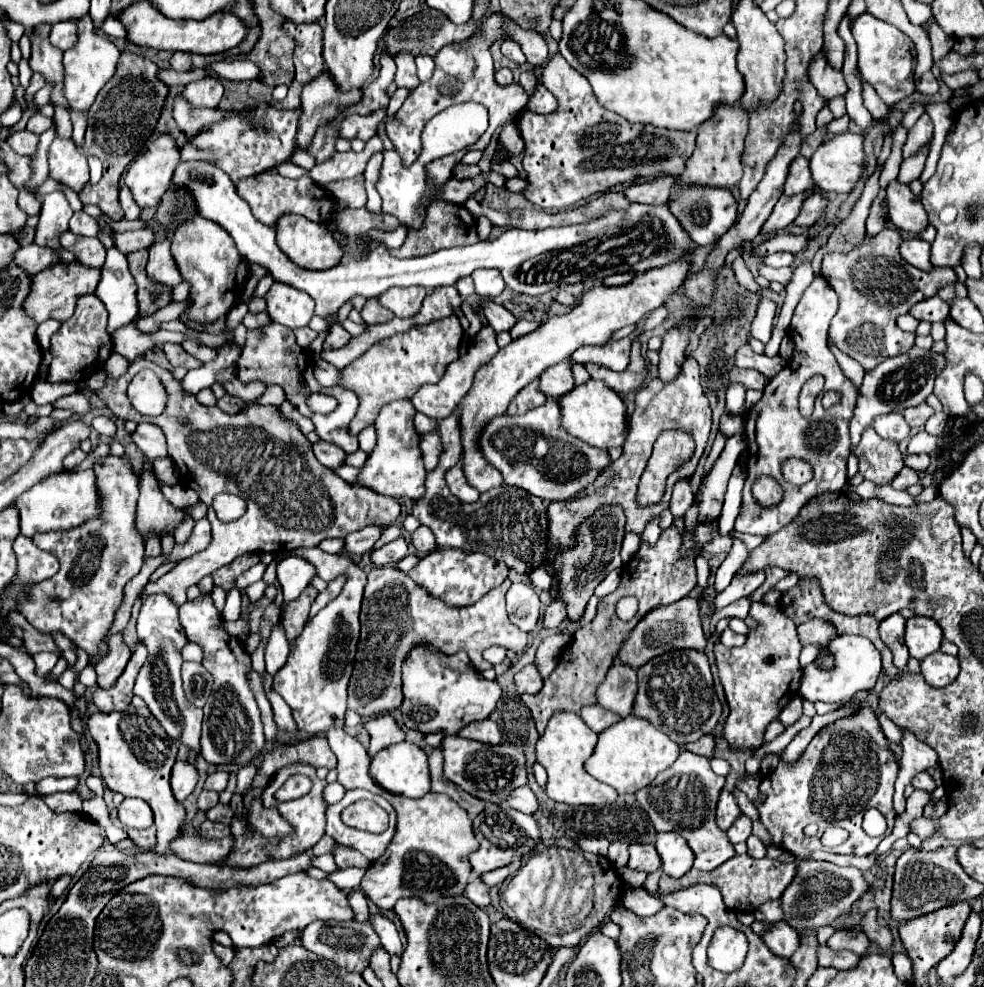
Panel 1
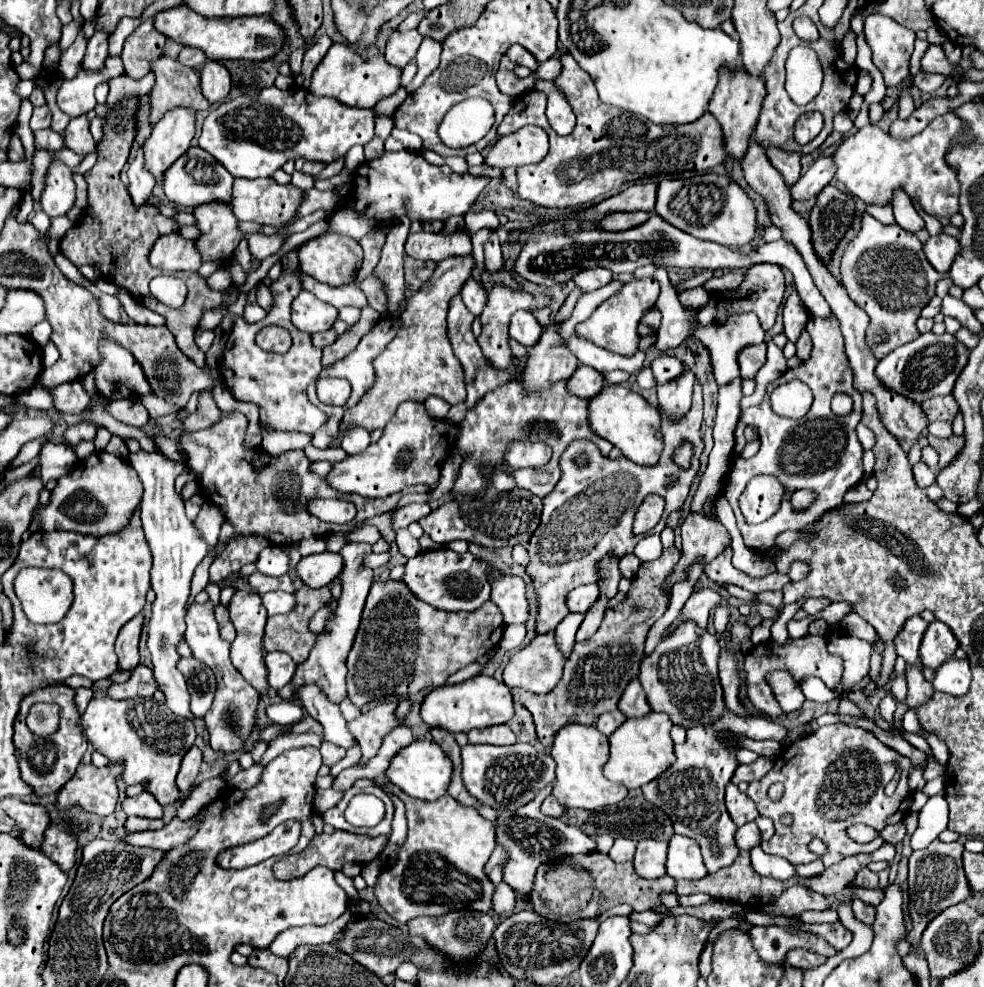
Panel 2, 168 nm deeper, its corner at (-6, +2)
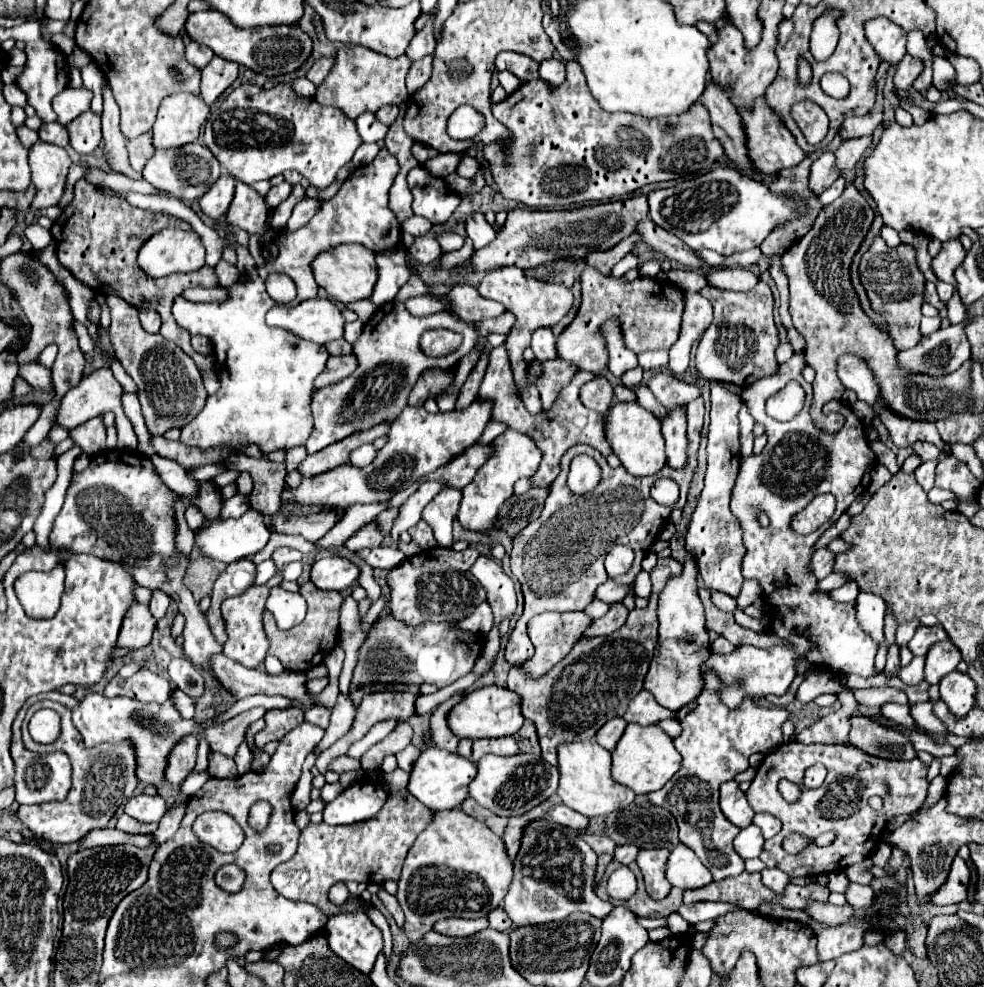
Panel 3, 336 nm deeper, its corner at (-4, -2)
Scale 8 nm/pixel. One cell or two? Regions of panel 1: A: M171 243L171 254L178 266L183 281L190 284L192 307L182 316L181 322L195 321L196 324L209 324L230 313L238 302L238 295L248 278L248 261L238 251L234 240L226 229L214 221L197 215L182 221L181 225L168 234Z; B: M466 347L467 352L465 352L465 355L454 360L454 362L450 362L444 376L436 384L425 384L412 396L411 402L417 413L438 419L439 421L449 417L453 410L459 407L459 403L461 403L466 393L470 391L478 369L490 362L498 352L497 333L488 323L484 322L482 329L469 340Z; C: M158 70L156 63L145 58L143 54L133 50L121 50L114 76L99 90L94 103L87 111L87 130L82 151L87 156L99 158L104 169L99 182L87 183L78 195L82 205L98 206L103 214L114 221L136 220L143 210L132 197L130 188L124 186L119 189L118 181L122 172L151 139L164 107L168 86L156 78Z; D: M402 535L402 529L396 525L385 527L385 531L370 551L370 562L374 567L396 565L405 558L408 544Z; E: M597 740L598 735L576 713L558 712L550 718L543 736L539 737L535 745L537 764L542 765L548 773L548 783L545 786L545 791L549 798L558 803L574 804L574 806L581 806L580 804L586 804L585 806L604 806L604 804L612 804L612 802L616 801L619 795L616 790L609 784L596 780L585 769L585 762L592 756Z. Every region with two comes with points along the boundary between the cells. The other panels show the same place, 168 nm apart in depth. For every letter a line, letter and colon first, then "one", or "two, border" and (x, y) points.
A: one
B: one
C: two, border (119, 189), (118, 200), (125, 218)
D: two, border (401, 536), (385, 543), (379, 548), (373, 549)
E: one

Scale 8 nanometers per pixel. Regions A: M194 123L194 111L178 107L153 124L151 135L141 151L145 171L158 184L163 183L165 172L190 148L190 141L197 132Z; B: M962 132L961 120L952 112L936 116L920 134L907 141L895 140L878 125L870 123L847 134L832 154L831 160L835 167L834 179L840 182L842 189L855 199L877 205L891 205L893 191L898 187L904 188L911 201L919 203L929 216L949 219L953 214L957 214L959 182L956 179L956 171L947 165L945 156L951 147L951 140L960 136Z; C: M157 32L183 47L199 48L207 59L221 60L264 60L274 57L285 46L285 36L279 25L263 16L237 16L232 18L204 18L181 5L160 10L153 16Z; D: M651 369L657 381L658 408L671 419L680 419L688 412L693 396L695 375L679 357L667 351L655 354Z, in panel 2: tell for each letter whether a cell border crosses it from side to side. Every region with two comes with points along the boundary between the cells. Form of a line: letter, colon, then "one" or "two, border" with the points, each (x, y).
A: one
B: one
C: one
D: two, border (684, 366), (677, 375), (657, 384)

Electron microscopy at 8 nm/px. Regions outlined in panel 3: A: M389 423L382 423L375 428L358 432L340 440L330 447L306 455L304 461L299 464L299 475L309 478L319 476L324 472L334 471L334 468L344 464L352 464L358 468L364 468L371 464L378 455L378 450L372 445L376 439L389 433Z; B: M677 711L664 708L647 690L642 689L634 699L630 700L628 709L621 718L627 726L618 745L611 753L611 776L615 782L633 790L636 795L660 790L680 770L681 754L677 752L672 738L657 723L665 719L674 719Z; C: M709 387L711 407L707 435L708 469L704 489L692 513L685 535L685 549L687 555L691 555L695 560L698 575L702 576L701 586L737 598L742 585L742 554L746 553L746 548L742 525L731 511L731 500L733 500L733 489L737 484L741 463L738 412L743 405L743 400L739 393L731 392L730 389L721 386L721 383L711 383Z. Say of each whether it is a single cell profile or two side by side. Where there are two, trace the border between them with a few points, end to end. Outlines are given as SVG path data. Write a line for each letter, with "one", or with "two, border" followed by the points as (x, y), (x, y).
A: two, border (371, 444), (362, 444), (354, 449), (349, 455), (349, 462)
B: two, border (627, 723), (640, 725), (656, 724)
C: one

